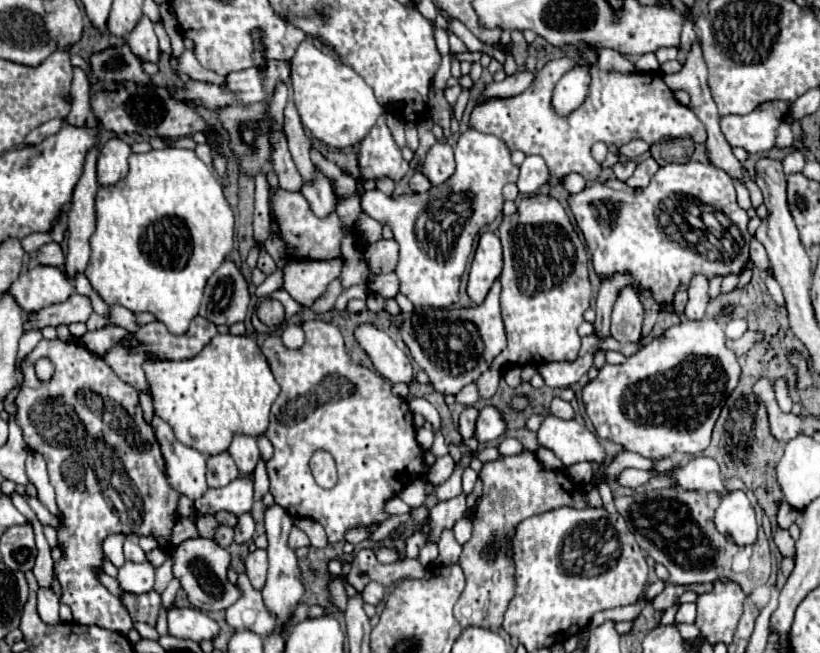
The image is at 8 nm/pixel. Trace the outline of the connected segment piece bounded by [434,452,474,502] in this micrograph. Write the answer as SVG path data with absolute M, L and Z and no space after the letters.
M472 452L462 454L462 458L460 458L460 462L456 464L452 476L450 476L446 482L434 486L434 496L436 496L440 502L450 500L450 498L456 498L456 496L462 494L462 474L464 474L464 470L470 466L470 460L472 460L472 458L474 458Z

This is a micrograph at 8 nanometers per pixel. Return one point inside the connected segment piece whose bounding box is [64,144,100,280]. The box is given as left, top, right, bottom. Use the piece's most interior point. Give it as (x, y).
(82, 217)

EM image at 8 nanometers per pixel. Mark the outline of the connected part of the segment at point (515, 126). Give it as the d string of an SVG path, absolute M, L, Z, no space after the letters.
M558 58L546 62L540 70L534 72L534 82L518 96L512 98L494 98L478 104L472 110L470 126L484 134L494 134L506 140L510 150L522 150L524 154L540 154L550 168L550 184L558 184L562 176L568 172L578 172L586 180L596 180L598 168L594 158L590 156L590 148L594 142L606 142L624 146L634 138L640 138L648 144L656 144L666 138L682 138L690 136L694 142L704 144L706 128L694 112L682 106L670 88L662 84L660 74L622 74L616 70L602 70L596 62L590 64L590 88L588 96L580 108L570 112L568 116L560 116L552 106L552 92L558 80L580 66L578 58Z

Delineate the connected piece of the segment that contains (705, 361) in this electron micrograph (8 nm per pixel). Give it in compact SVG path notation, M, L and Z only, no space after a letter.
M684 288L674 292L672 306L678 314L680 324L668 328L658 338L642 344L642 348L626 360L626 364L612 366L604 364L594 380L590 380L582 390L582 402L586 414L602 440L624 446L630 452L642 454L646 458L664 458L674 452L698 454L710 444L712 428L720 416L722 404L728 400L730 392L738 386L740 364L734 352L726 346L724 330L716 320L688 320L684 316L686 292Z

